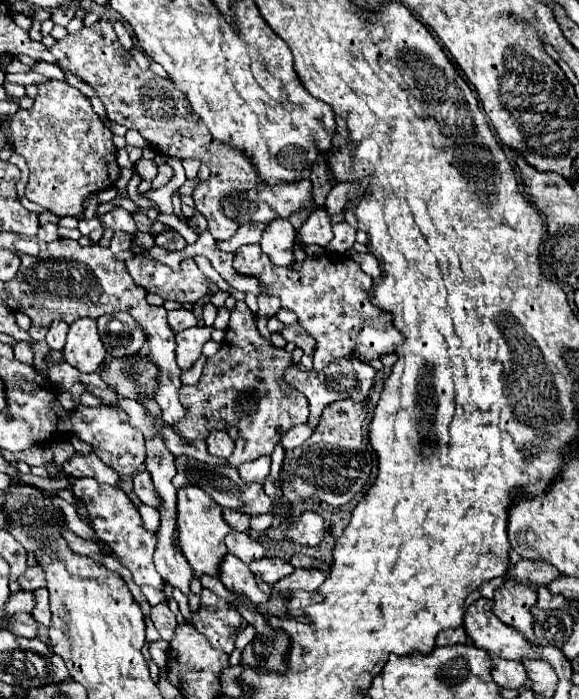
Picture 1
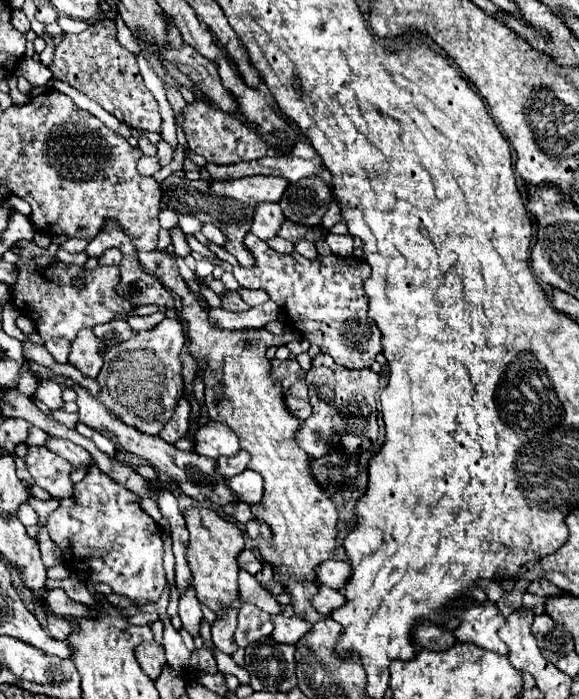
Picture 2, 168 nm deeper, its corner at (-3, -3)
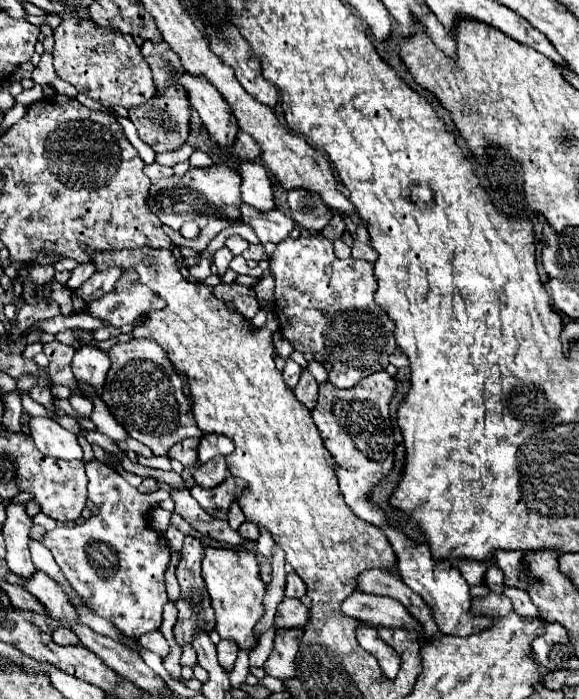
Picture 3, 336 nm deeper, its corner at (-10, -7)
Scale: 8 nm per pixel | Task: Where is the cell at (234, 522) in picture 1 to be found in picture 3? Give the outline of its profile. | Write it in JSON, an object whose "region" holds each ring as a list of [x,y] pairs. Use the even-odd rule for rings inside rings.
{"region":[[[232,504],[230,512],[228,512],[228,524],[230,524],[234,530],[238,530],[238,526],[240,526],[244,520],[246,520],[246,516],[244,516],[242,508],[240,508],[238,504]]]}

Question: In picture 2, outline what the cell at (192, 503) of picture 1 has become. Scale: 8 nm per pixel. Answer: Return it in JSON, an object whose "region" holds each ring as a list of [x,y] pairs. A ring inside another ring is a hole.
{"region":[[[185,510],[187,530],[191,534],[189,548],[187,548],[187,562],[193,570],[195,580],[195,594],[201,604],[209,606],[215,614],[221,614],[223,608],[229,608],[239,602],[239,588],[237,588],[237,576],[239,576],[239,564],[237,556],[245,548],[243,530],[225,518],[221,518],[213,510]]]}

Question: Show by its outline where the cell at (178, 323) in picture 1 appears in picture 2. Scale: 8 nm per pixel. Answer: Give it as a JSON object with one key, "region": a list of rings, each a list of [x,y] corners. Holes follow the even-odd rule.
{"region":[[[165,318],[157,324],[157,328],[139,332],[133,336],[133,340],[125,340],[117,346],[113,344],[113,348],[107,348],[103,356],[105,364],[97,376],[99,400],[103,406],[123,424],[129,424],[149,436],[159,436],[161,428],[169,422],[169,416],[173,416],[177,400],[185,392],[181,376],[183,366],[179,358],[183,342],[183,324],[177,318]]]}

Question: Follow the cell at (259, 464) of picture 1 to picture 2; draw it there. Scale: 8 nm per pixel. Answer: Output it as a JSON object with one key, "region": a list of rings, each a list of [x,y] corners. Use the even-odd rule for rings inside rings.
{"region":[[[245,470],[233,478],[227,478],[227,488],[233,492],[237,502],[249,502],[255,504],[261,500],[263,494],[263,480],[257,472]]]}

